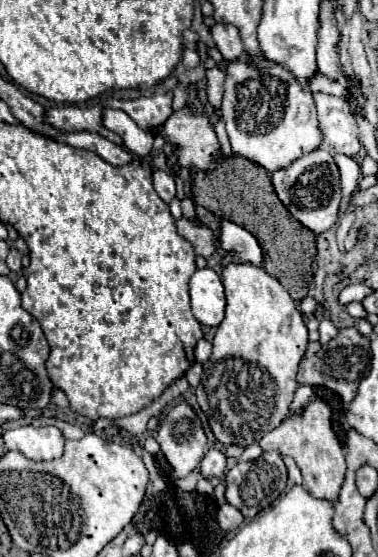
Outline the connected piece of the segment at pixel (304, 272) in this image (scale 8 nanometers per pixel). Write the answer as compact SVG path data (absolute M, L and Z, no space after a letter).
M225 157L215 171L195 175L193 195L199 205L213 211L219 219L233 221L259 239L265 251L265 271L277 277L295 301L307 295L307 283L315 259L315 233L301 227L301 223L297 223L297 219L285 211L285 205L277 199L271 177L263 167L257 167L241 157Z

